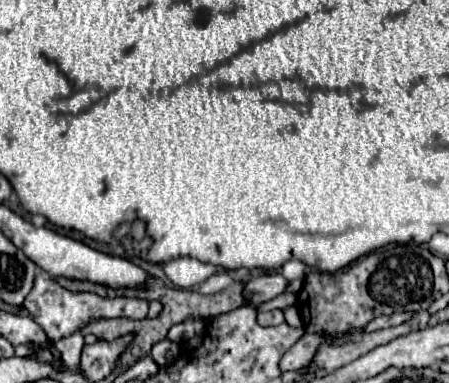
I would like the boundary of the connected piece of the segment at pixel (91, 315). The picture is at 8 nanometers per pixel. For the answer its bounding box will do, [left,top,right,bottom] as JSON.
[23,271,149,341]

